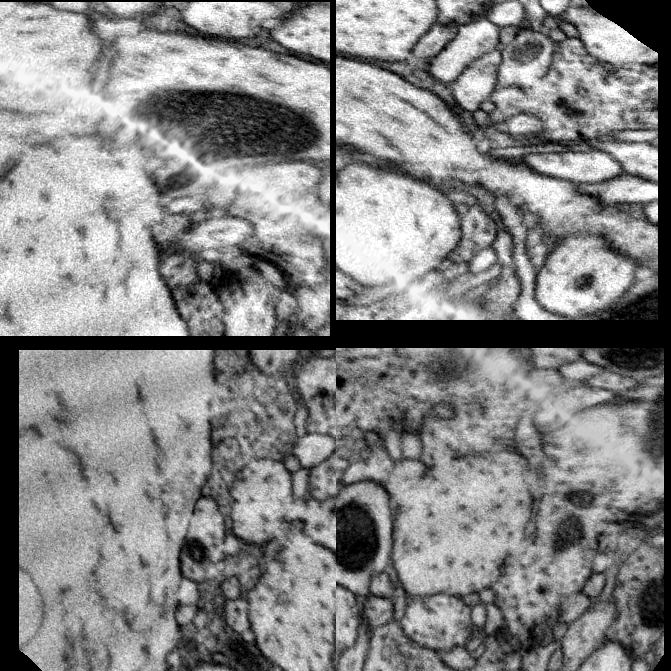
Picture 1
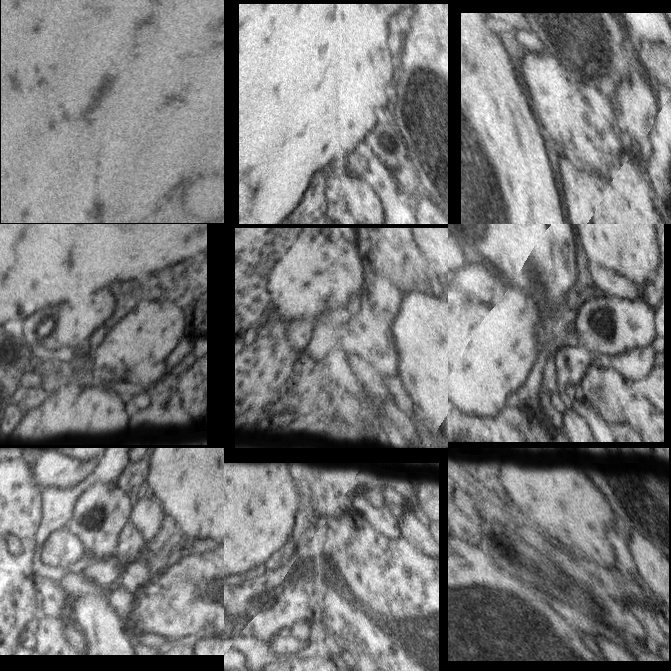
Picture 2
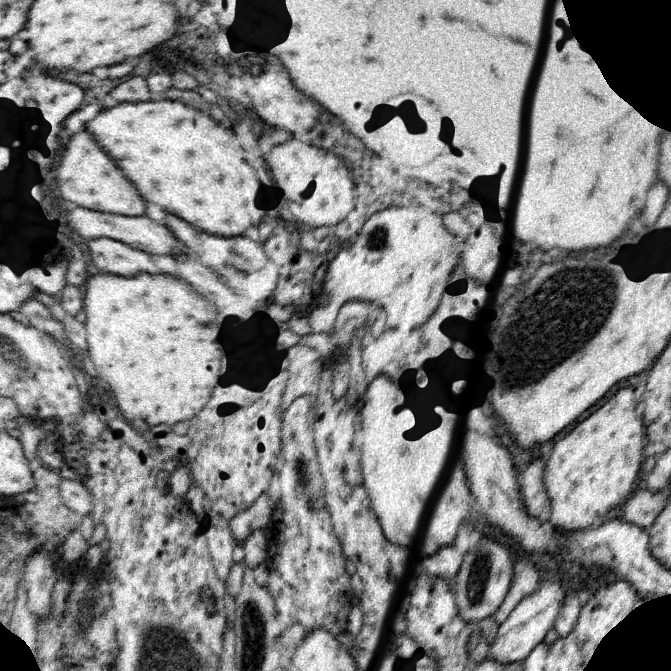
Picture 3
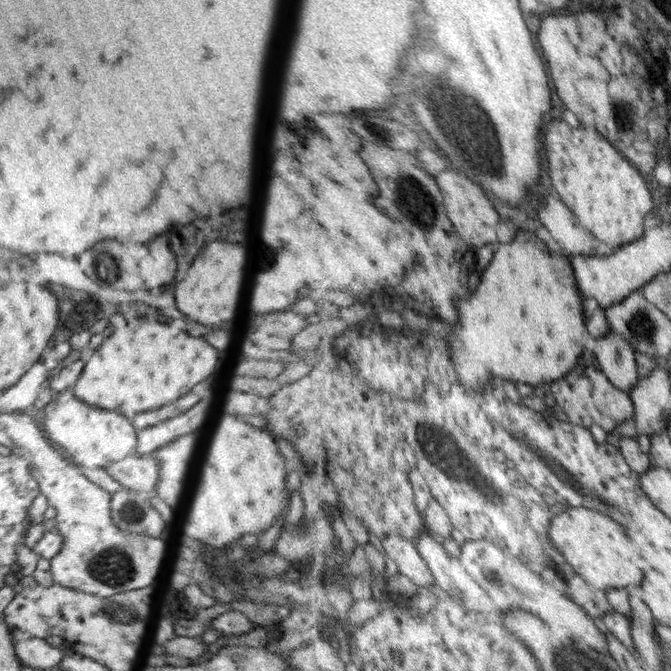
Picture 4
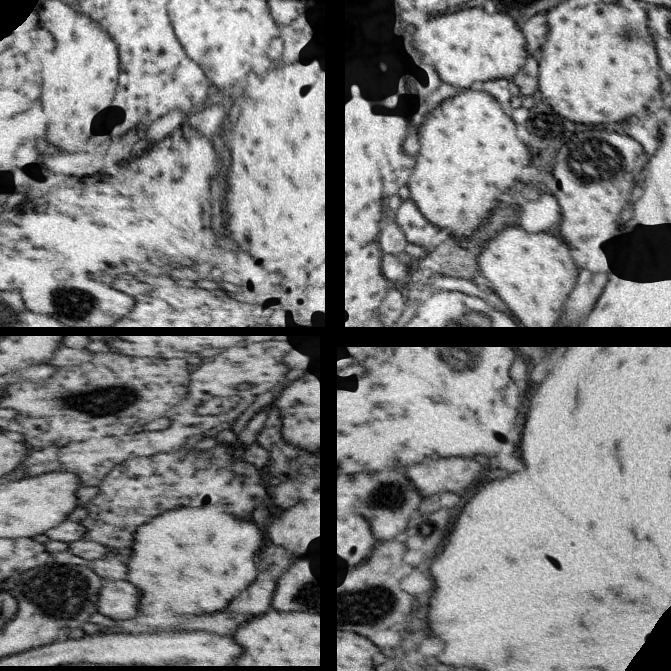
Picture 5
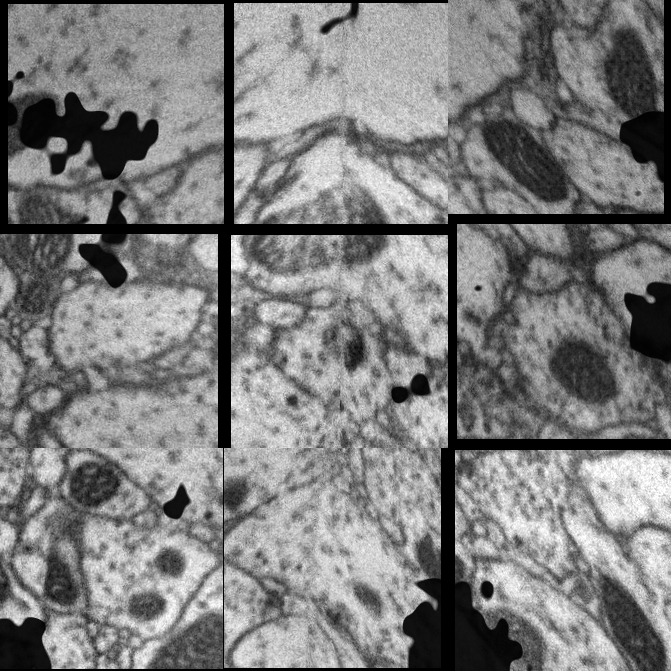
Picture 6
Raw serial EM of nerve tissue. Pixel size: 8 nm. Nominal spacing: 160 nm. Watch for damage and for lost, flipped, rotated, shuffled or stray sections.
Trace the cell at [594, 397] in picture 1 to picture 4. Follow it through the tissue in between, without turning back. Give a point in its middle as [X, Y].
[406, 554]

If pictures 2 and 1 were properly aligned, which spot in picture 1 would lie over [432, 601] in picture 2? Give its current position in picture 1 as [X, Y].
[631, 415]

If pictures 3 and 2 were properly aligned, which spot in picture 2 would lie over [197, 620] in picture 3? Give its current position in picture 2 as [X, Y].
[469, 581]

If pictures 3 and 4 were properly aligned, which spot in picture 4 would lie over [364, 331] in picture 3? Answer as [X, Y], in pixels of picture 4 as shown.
[341, 308]

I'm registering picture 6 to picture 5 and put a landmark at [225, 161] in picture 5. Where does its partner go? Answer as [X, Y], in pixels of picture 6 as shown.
[246, 518]

